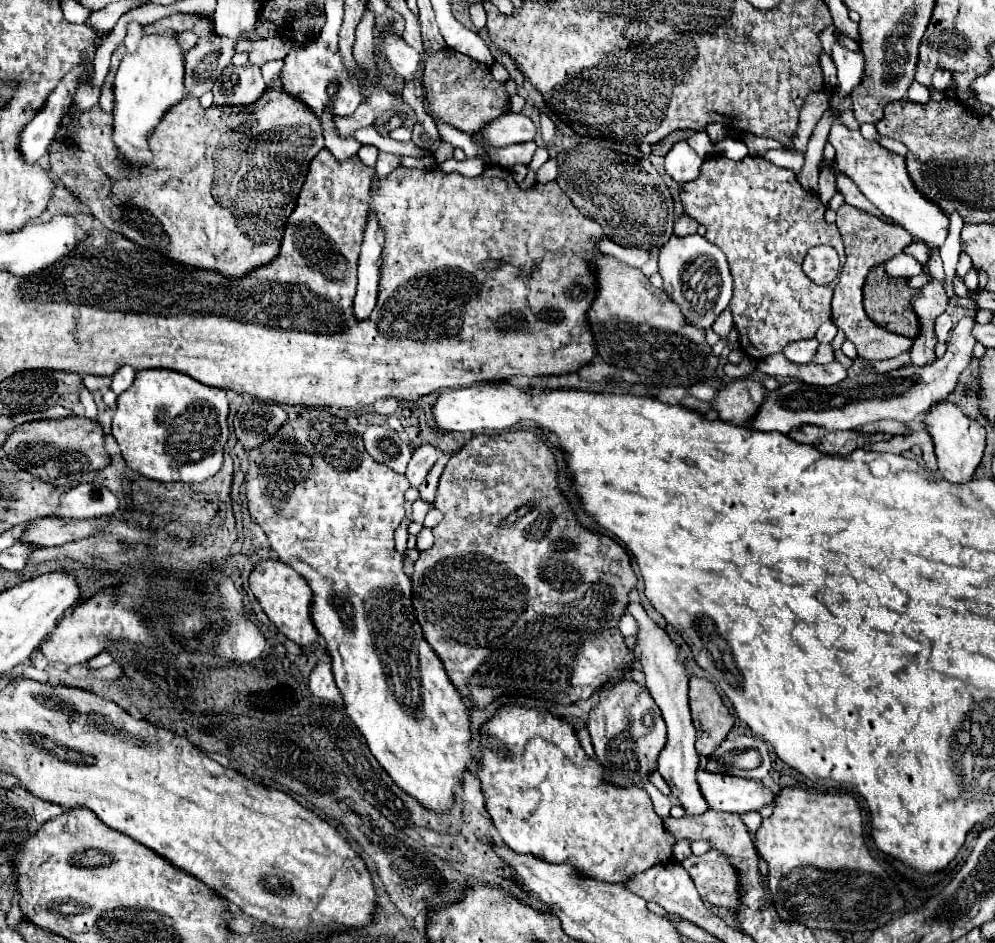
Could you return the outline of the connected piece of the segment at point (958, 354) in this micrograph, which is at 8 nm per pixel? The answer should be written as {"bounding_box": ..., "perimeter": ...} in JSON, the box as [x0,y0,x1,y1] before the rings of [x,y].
{"bounding_box":[750,318,976,434],"perimeter":[[[962,318],[952,330],[948,338],[948,350],[944,358],[934,360],[930,366],[914,368],[906,366],[900,370],[892,370],[886,374],[860,374],[854,378],[844,378],[836,386],[812,386],[800,380],[782,382],[780,388],[768,392],[764,398],[764,406],[760,414],[756,414],[756,422],[750,422],[750,430],[758,432],[782,432],[788,434],[796,426],[812,424],[824,430],[854,430],[874,420],[896,420],[896,422],[910,422],[928,410],[938,400],[948,398],[958,382],[960,372],[972,360],[972,348],[976,344],[974,336],[970,334],[974,326],[974,318]]]}

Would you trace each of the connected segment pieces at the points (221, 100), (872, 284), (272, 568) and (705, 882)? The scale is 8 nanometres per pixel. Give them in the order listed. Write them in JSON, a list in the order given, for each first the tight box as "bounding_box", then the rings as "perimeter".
[{"bounding_box":[212,64,266,106],"perimeter":[[[256,64],[232,66],[230,76],[220,76],[212,88],[216,106],[244,106],[256,102],[266,90],[266,82]]]},{"bounding_box":[864,266,920,338],"perimeter":[[[876,266],[870,270],[866,282],[864,282],[864,308],[866,314],[880,324],[882,328],[900,334],[900,336],[908,336],[908,338],[916,338],[918,330],[920,330],[920,322],[918,316],[914,314],[912,306],[910,306],[910,298],[914,296],[914,288],[908,288],[904,284],[904,278],[890,278],[884,272],[884,266]]]},{"bounding_box":[250,560,318,648],"perimeter":[[[280,560],[258,562],[258,566],[254,566],[254,570],[250,574],[250,590],[256,596],[256,600],[260,602],[266,616],[276,624],[276,628],[286,638],[290,638],[292,642],[296,642],[302,648],[312,646],[316,642],[318,632],[310,620],[312,590],[296,570],[292,570],[288,564],[284,564]]]},{"bounding_box":[682,850,738,910],"perimeter":[[[708,850],[702,856],[690,856],[682,866],[694,880],[694,886],[706,904],[736,910],[738,874],[720,852]]]}]

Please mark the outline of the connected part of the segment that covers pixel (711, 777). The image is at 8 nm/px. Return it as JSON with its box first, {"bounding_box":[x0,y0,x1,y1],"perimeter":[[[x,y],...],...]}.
{"bounding_box":[696,768,776,814],"perimeter":[[[704,768],[698,770],[696,780],[712,810],[744,814],[750,810],[760,810],[762,806],[774,806],[776,794],[770,792],[760,780],[712,774]]]}

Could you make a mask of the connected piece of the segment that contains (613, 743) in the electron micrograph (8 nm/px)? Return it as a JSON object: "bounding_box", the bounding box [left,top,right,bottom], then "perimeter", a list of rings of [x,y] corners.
{"bounding_box":[586,676,666,786],"perimeter":[[[628,676],[618,678],[614,684],[600,690],[596,708],[588,712],[586,728],[590,732],[596,758],[606,770],[606,780],[616,786],[640,786],[652,770],[666,742],[666,726],[654,698],[646,686],[640,686]]]}

